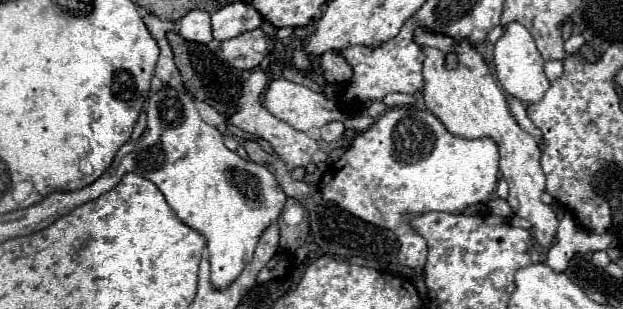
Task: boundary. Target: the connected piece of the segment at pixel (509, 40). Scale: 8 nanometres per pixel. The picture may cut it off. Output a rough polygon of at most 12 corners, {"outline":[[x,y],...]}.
{"outline":[[503,26],[493,64],[503,90],[523,104],[549,88],[533,36]]}

